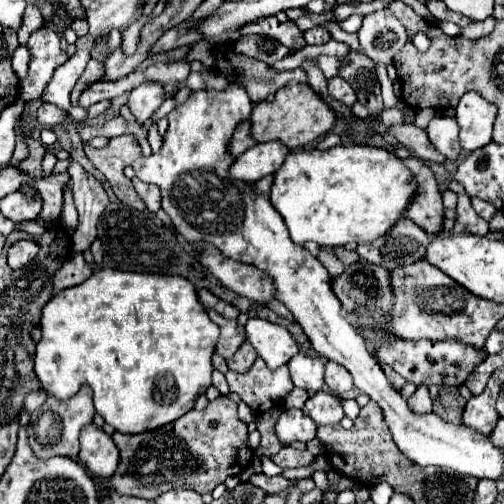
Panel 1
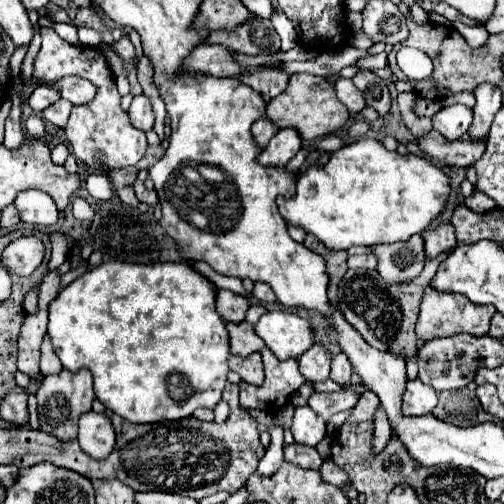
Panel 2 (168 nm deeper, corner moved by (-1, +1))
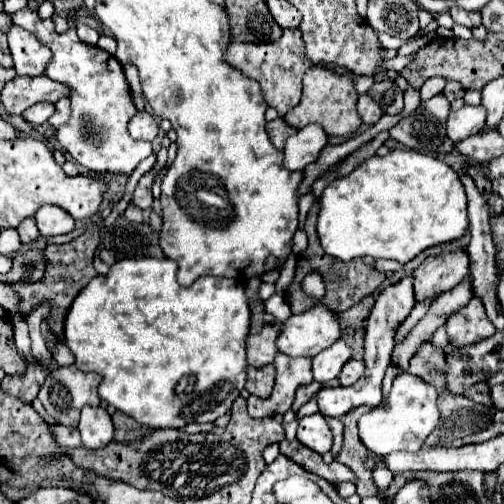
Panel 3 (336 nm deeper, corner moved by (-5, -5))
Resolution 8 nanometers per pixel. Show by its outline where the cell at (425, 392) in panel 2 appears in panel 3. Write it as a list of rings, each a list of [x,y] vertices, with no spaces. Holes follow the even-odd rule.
[[[398,374],[392,382],[392,390],[386,398],[386,404],[376,406],[368,414],[358,418],[358,436],[360,442],[378,456],[386,456],[394,450],[406,450],[406,452],[416,452],[422,448],[424,440],[428,434],[436,428],[440,414],[436,406],[436,390],[422,382],[418,376],[412,374]]]

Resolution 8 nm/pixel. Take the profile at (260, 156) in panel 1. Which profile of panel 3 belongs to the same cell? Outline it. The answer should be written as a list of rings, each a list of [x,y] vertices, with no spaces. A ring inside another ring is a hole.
[[[308,124],[286,140],[284,146],[284,166],[288,170],[304,170],[308,164],[316,162],[322,148],[328,144],[328,134],[322,126]]]

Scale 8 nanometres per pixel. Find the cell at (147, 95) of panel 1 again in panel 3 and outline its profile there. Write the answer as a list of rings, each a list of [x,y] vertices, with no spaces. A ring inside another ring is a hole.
[[[146,110],[138,112],[128,124],[128,132],[130,132],[130,136],[134,140],[148,140],[148,142],[152,142],[158,136],[158,130],[160,128],[158,128],[156,118],[150,112],[146,112]]]

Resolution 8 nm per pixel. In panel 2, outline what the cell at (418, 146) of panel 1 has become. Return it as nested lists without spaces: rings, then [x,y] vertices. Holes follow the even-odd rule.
[[[436,130],[416,138],[416,144],[430,160],[446,166],[464,166],[464,168],[476,162],[486,148],[484,142],[472,142],[472,140],[450,142]]]

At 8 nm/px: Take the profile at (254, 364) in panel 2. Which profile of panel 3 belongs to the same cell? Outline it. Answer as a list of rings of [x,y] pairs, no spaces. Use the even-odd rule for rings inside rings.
[[[272,364],[264,368],[252,368],[248,366],[248,382],[246,390],[258,398],[268,398],[272,388],[274,388],[274,378],[276,378],[276,368]]]

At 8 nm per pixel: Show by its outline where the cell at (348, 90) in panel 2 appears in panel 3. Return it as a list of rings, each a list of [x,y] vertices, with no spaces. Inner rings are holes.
[[[362,94],[358,98],[358,114],[360,114],[360,118],[362,118],[364,124],[370,124],[372,126],[372,124],[376,124],[380,120],[382,108],[368,94]]]

